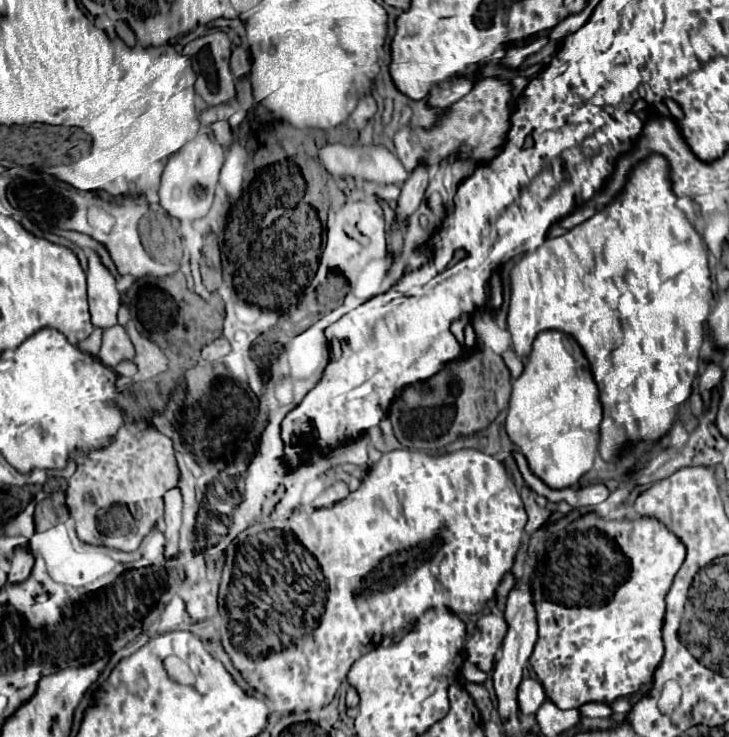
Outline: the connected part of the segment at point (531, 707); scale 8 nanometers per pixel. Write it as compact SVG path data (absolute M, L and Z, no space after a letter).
M531 678L521 682L517 702L519 702L519 708L523 714L535 714L545 700L547 700L547 694L545 694L541 682L531 680Z

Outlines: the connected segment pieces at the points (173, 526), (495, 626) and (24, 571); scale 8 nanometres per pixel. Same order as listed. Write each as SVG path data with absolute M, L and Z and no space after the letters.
M171 488L165 494L165 538L177 538L179 540L179 528L181 528L181 508L183 498L179 488Z
M501 614L481 616L473 636L465 644L467 660L475 664L479 670L489 672L493 668L495 652L499 650L505 632L507 632L507 624Z
M27 546L15 548L15 556L11 560L11 570L9 570L9 582L25 582L33 570L35 558Z

